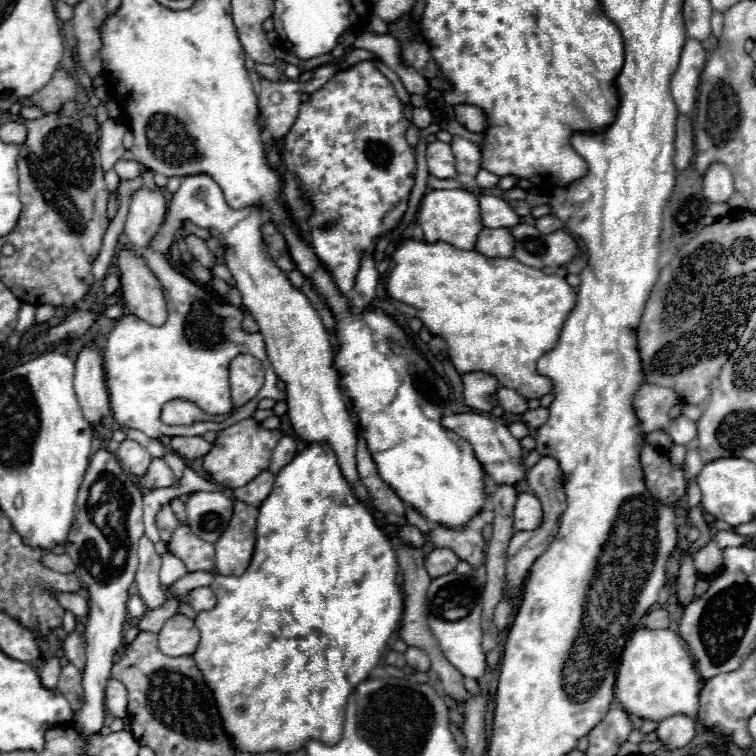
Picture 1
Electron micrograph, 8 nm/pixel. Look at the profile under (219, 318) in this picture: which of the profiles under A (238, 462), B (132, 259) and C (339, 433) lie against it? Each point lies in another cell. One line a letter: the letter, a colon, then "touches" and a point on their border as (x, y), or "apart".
A: touches (234, 423)
B: touches (162, 290)
C: touches (159, 230)

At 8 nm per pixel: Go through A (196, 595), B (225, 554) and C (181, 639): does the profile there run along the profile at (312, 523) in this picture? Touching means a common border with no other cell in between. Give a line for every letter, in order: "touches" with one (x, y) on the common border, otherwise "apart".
A: touches (214, 605)
B: touches (252, 553)
C: touches (198, 635)

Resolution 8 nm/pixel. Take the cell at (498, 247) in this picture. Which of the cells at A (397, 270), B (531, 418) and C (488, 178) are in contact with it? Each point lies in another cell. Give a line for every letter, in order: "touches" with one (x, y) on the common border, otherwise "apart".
A: touches (491, 257)
B: apart
C: apart

